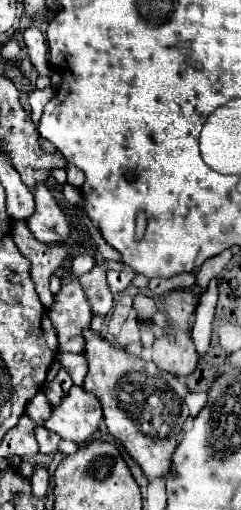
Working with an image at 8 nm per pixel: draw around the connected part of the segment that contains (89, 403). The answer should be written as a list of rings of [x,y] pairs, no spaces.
[[[74,385],[68,397],[52,411],[44,427],[58,433],[62,439],[86,445],[98,433],[102,419],[100,401],[92,393]]]

